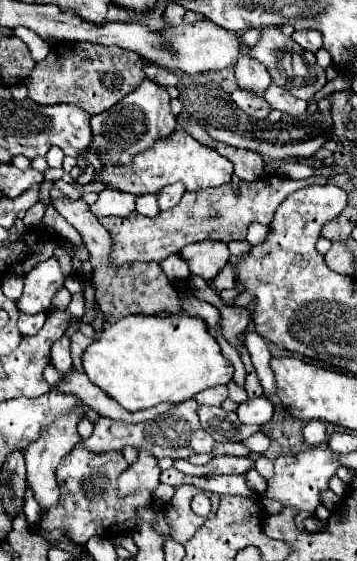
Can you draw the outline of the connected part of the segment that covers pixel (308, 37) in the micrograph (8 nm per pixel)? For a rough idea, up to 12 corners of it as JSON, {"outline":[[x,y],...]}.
{"outline":[[317,30],[293,32],[303,50],[317,52],[323,42]]}

